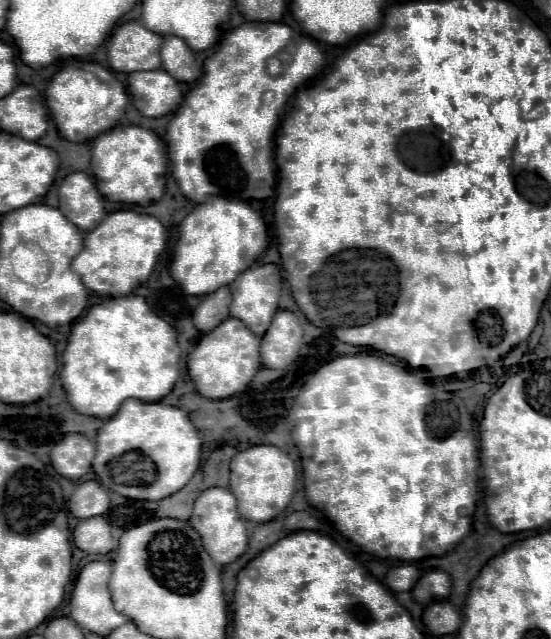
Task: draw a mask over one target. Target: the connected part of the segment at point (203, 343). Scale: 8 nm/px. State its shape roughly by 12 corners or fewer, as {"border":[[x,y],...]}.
{"border":[[229,317],[187,357],[207,399],[245,391],[261,339]]}

